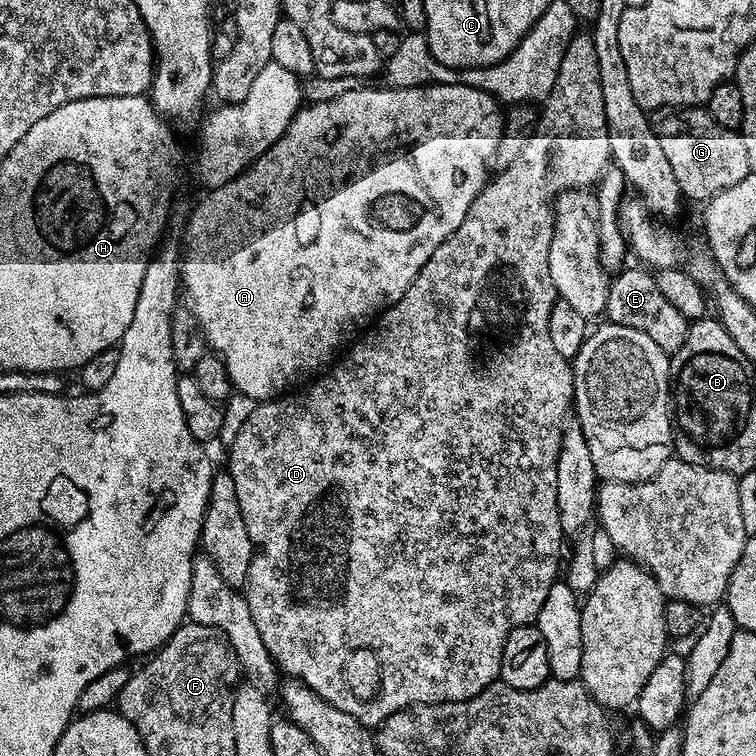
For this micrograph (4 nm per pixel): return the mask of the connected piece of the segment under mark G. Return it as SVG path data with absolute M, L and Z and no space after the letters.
M707 107L661 111L655 117L654 127L658 142L662 142L662 151L666 153L670 167L674 170L674 178L678 178L680 195L685 201L710 201L722 194L722 190L738 186L738 182L742 182L742 178L746 178L753 171L750 158L746 158L743 135L731 128L718 126Z

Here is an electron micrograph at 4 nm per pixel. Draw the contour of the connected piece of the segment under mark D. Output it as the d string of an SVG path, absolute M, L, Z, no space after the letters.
M580 30L570 38L570 44L566 48L565 57L562 58L553 89L550 90L549 96L542 101L542 107L539 109L538 119L534 125L536 136L529 135L527 137L529 140L521 146L520 153L497 176L495 173L484 185L483 190L476 195L466 218L462 218L462 226L458 226L458 230L454 230L450 234L450 238L446 238L446 242L442 242L442 246L438 246L438 250L434 250L434 254L430 254L426 266L422 266L422 270L414 278L414 282L406 290L406 294L402 294L398 303L385 308L376 317L371 327L343 353L343 356L345 355L344 361L341 364L339 362L333 363L323 375L309 383L313 384L305 392L293 391L291 394L257 403L254 414L250 414L246 426L242 426L238 438L234 438L234 442L227 449L226 471L234 478L234 486L238 490L238 506L242 506L242 522L246 522L246 530L254 545L252 565L248 571L246 595L250 614L254 617L254 626L258 626L258 634L262 634L262 642L266 642L266 650L272 655L279 671L285 677L301 680L307 688L314 690L314 694L318 694L318 698L330 702L330 706L338 706L338 710L346 710L346 714L358 718L358 722L369 726L379 726L386 718L390 718L390 714L403 708L409 708L412 704L437 704L438 702L469 700L482 690L497 683L508 632L512 628L522 627L523 624L532 624L535 621L538 610L542 610L542 602L546 602L546 594L550 594L550 586L557 583L556 571L559 568L561 571L562 568L560 543L565 543L566 537L558 522L558 470L556 463L566 427L564 419L567 416L569 418L570 409L573 407L572 365L569 360L562 358L562 354L558 354L558 349L554 347L550 338L550 310L554 310L558 299L554 278L550 278L550 244L554 238L557 196L561 192L588 190L599 184L600 177L608 171L612 159L610 134L606 126L606 110L602 107L602 81L598 78L598 53L594 50L591 31L584 30L583 32Z

